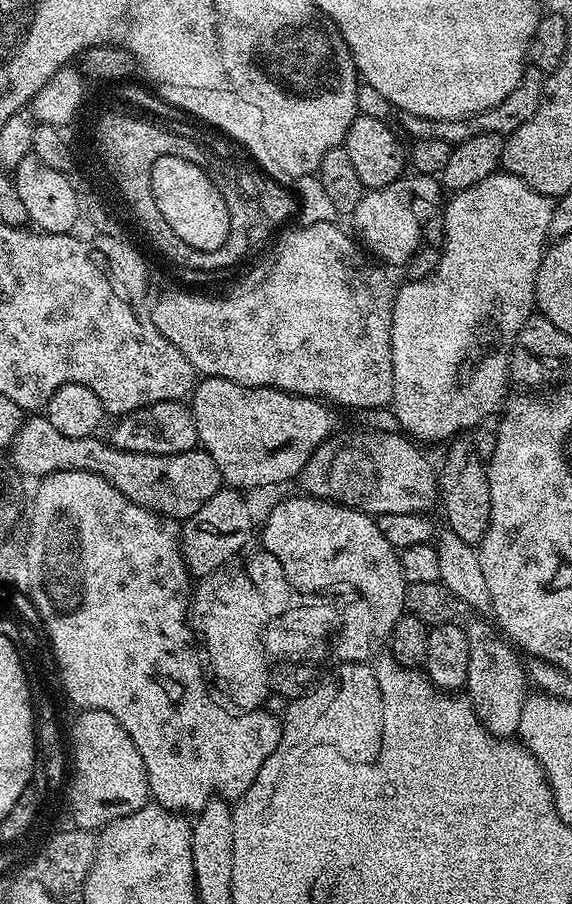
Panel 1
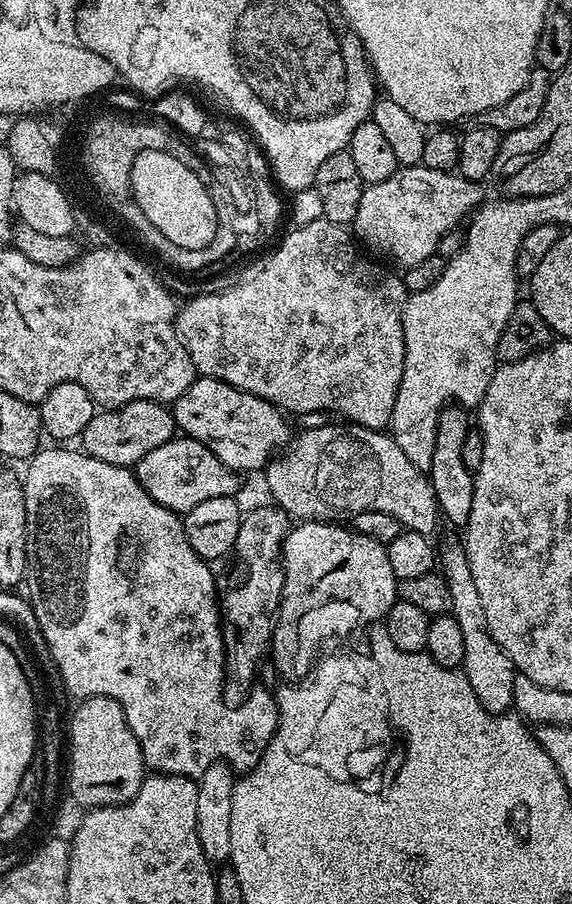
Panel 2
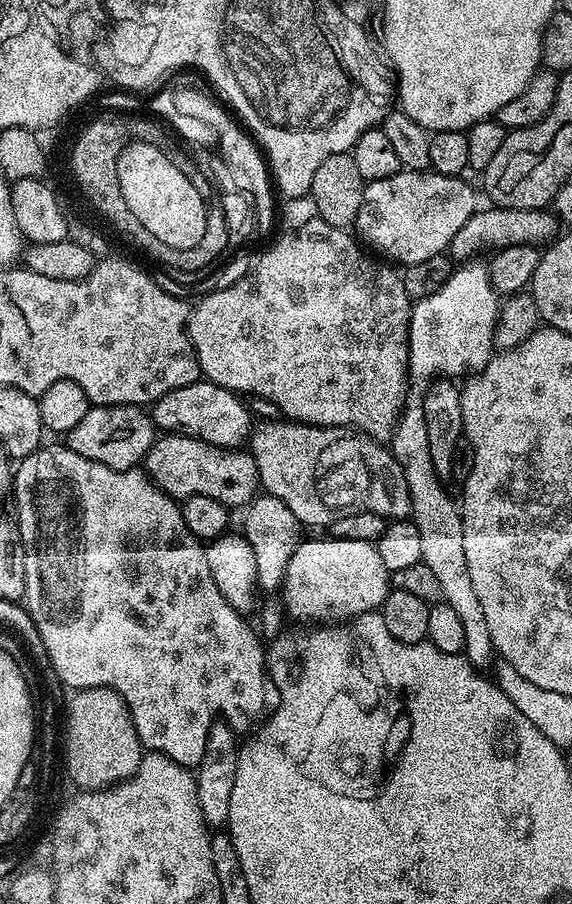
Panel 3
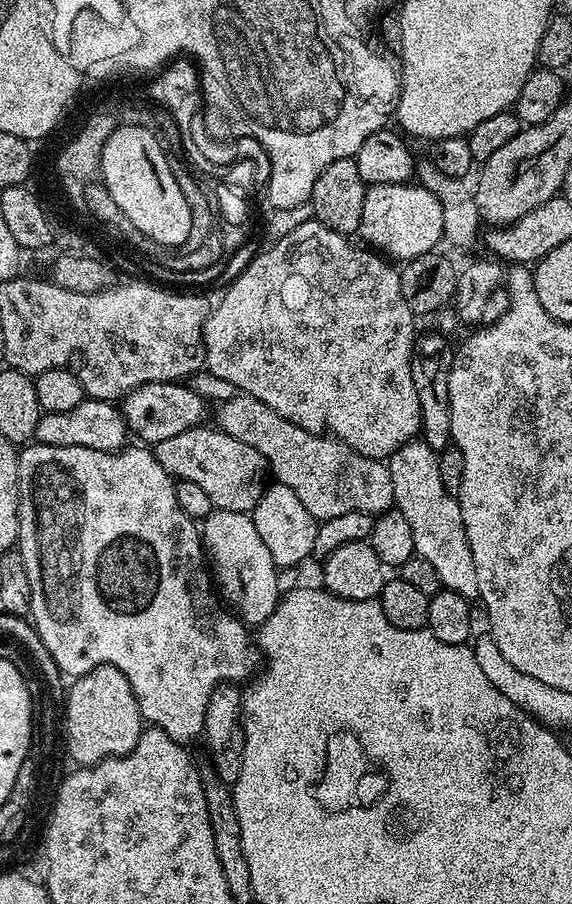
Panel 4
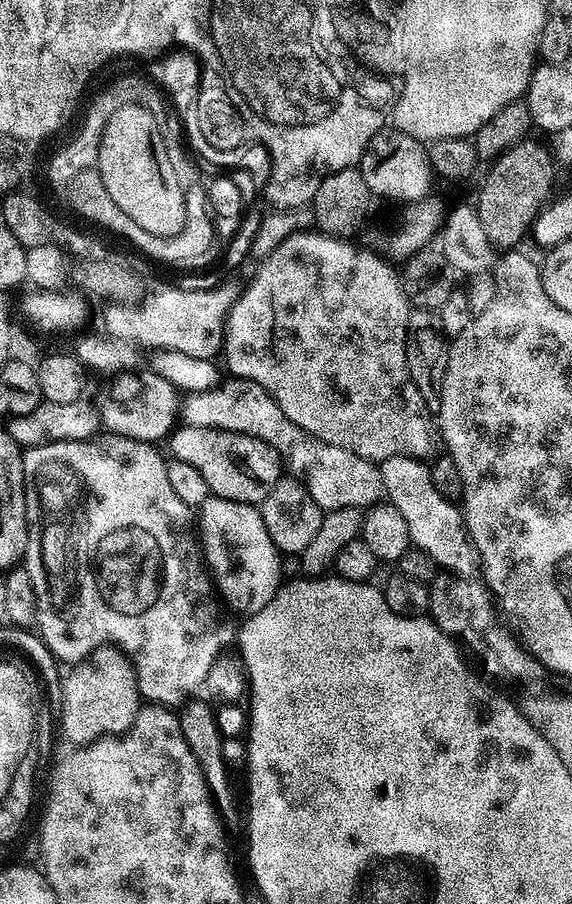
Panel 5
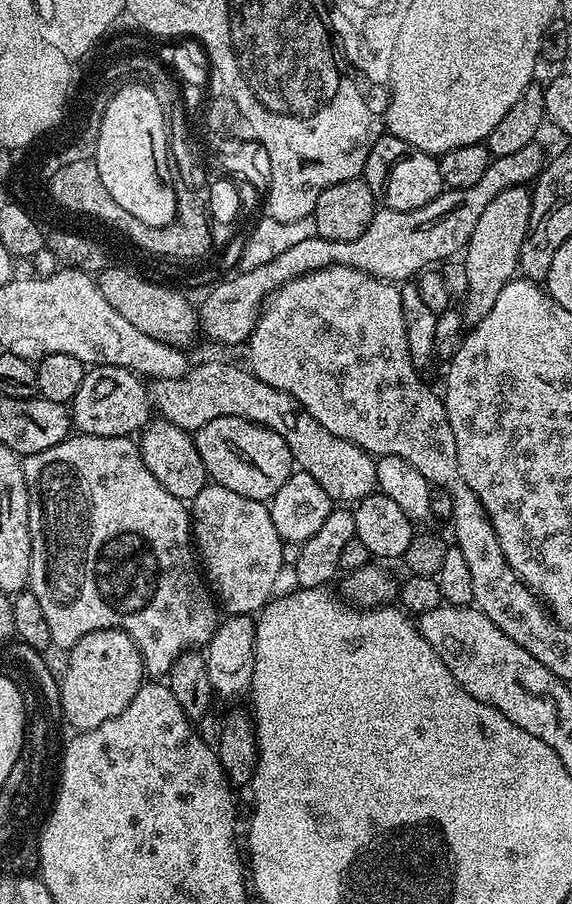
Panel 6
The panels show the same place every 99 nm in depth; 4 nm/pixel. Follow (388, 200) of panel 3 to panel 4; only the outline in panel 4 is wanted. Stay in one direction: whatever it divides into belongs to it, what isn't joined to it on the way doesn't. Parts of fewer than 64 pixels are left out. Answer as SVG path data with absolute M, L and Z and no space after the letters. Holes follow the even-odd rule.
M373 184L363 198L359 237L391 259L412 260L433 251L443 239L442 206L434 193L419 184Z

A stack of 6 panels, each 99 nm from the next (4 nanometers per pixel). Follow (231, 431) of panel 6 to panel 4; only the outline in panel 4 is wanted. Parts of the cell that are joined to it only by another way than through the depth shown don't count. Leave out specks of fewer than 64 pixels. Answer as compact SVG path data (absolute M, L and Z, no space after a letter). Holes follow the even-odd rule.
M215 426L182 430L182 434L174 434L174 438L155 444L154 451L162 470L169 472L177 481L194 482L194 486L208 495L213 509L251 513L264 493L264 475L267 477L270 472L270 465L264 461L262 454L258 454L258 450L254 450L254 446L238 442L238 438Z

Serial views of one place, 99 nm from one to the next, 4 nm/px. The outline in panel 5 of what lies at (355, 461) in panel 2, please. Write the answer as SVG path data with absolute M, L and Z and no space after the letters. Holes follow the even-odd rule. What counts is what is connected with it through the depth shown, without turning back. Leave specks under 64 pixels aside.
M228 378L223 384L224 381L207 392L187 393L178 409L179 419L190 426L237 432L266 442L278 453L287 471L288 468L292 471L289 473L304 485L310 498L314 498L316 505L325 512L343 508L367 510L373 504L381 503L384 487L380 469L373 461L358 458L358 454L350 454L350 450L330 446L294 426L294 422L282 414L282 406L278 406L262 386L239 378Z

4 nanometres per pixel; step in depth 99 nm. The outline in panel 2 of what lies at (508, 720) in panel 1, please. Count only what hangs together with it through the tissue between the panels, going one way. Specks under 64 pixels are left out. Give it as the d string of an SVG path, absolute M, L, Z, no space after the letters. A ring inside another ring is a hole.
M463 543L448 544L441 547L438 552L438 571L444 577L446 586L450 586L450 598L452 599L451 616L458 622L462 630L462 639L466 654L462 671L464 677L474 686L474 694L478 694L478 700L490 713L504 714L513 707L514 682L517 675L516 667L510 662L510 658L494 642L490 630L486 626L486 610L482 610L482 601L478 590L474 587L474 574L470 574L468 559L464 553Z

